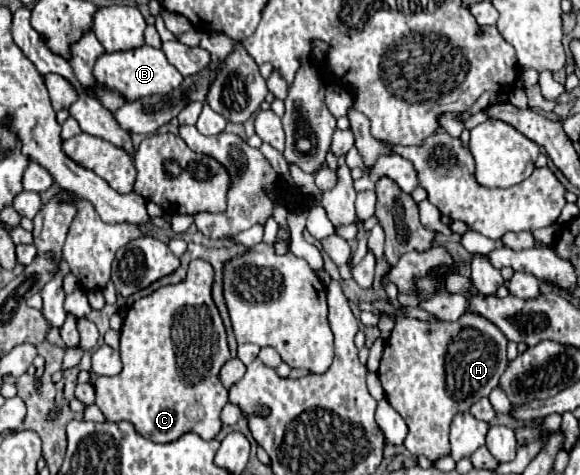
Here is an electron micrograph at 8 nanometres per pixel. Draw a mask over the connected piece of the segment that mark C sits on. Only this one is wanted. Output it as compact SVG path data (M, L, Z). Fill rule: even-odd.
M191 260L185 280L179 284L161 286L159 290L135 300L125 314L121 326L121 360L123 370L117 376L99 376L95 380L97 400L95 404L101 408L107 420L119 422L127 420L135 426L137 434L149 438L159 444L169 444L181 438L187 432L199 434L203 440L213 440L221 430L221 408L227 404L227 388L219 382L221 366L231 358L227 346L227 332L219 310L211 298L215 270L205 260ZM183 336L183 374L177 358L177 344Z

